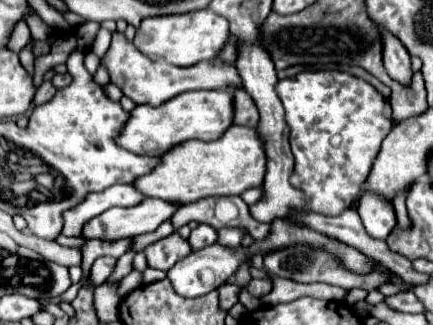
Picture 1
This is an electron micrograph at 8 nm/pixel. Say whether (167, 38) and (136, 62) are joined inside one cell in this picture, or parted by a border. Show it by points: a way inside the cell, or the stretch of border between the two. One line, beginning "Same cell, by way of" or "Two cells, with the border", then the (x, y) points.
Two cells, with the border (133, 43), (140, 53), (148, 56), (148, 59), (168, 62), (180, 67), (191, 67), (199, 62), (214, 61)

